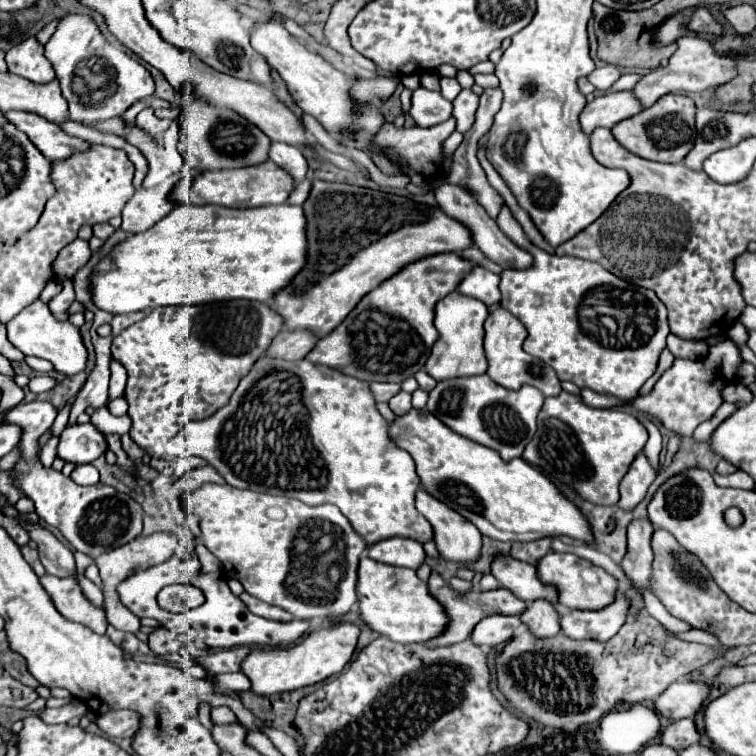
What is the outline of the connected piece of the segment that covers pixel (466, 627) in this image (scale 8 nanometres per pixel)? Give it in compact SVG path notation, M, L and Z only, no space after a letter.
M436 571L430 573L428 585L430 585L432 595L436 599L440 599L440 603L446 607L448 617L450 617L450 625L446 627L446 631L440 637L436 637L436 639L426 643L426 645L432 645L432 647L436 647L436 645L452 645L452 643L460 643L460 641L468 639L472 629L476 627L476 623L480 619L484 619L484 617L490 617L490 615L496 615L496 613L500 613L500 615L520 615L526 609L526 603L522 599L518 599L512 591L502 589L502 587L500 589L492 589L492 591L466 591L466 593L460 595Z

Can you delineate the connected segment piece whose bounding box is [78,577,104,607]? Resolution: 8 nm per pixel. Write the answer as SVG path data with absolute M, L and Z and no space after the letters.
M82 577L82 579L78 579L80 581L80 587L82 587L82 591L84 591L84 595L96 605L96 607L102 607L102 601L104 601L104 597L102 597L102 591L90 581L90 579L86 579L86 577Z

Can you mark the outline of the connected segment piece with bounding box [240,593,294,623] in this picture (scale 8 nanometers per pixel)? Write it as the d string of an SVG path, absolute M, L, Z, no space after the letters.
M242 593L240 599L246 603L246 607L248 607L252 613L256 613L256 615L260 615L260 617L264 617L264 619L276 619L276 621L280 621L280 623L290 623L290 621L294 621L294 615L292 615L292 613L288 613L288 611L284 611L284 609L280 609L280 607L268 605L268 603L260 601L260 599L254 599L254 597L248 595L248 593Z

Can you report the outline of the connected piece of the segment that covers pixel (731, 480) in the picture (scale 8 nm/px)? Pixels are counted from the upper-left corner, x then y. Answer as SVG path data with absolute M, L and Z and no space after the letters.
M736 471L732 475L720 475L720 473L714 473L712 475L714 481L720 485L720 487L734 487L734 489L754 489L754 481L750 479L750 475L746 475L744 471Z

